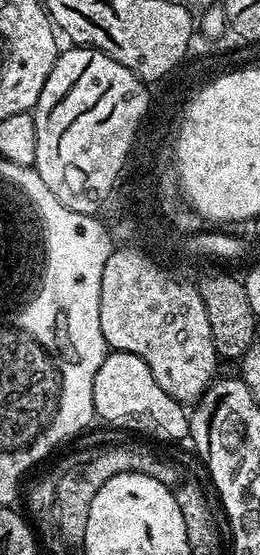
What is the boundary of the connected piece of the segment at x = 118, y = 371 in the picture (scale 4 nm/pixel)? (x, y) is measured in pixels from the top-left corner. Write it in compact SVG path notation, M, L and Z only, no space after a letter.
M109 352L104 358L102 367L98 367L98 375L94 375L94 407L95 416L104 421L120 421L123 417L145 417L153 421L172 441L180 441L189 436L189 414L162 387L158 387L154 375L150 375L150 367L138 359L138 355Z

